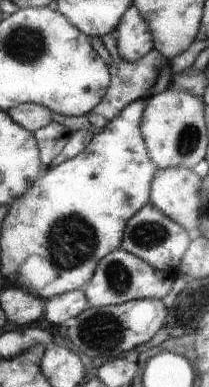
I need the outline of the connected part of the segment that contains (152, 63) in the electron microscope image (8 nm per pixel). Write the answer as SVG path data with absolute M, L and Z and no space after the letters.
M111 33L111 35L103 37L101 43L103 43L105 49L109 49L109 53L113 57L113 67L109 67L111 69L111 89L107 91L107 97L103 99L103 103L93 111L93 115L87 115L87 117L63 117L63 115L55 115L53 117L55 123L65 123L73 131L89 129L95 135L99 135L115 117L119 117L123 113L123 109L127 109L129 105L133 105L137 101L149 101L155 95L167 91L169 87L173 87L173 83L175 83L175 73L171 71L171 61L165 59L159 49L153 49L147 57L143 57L143 59L133 63L133 61L127 61L119 53L119 37L117 37L117 33Z

